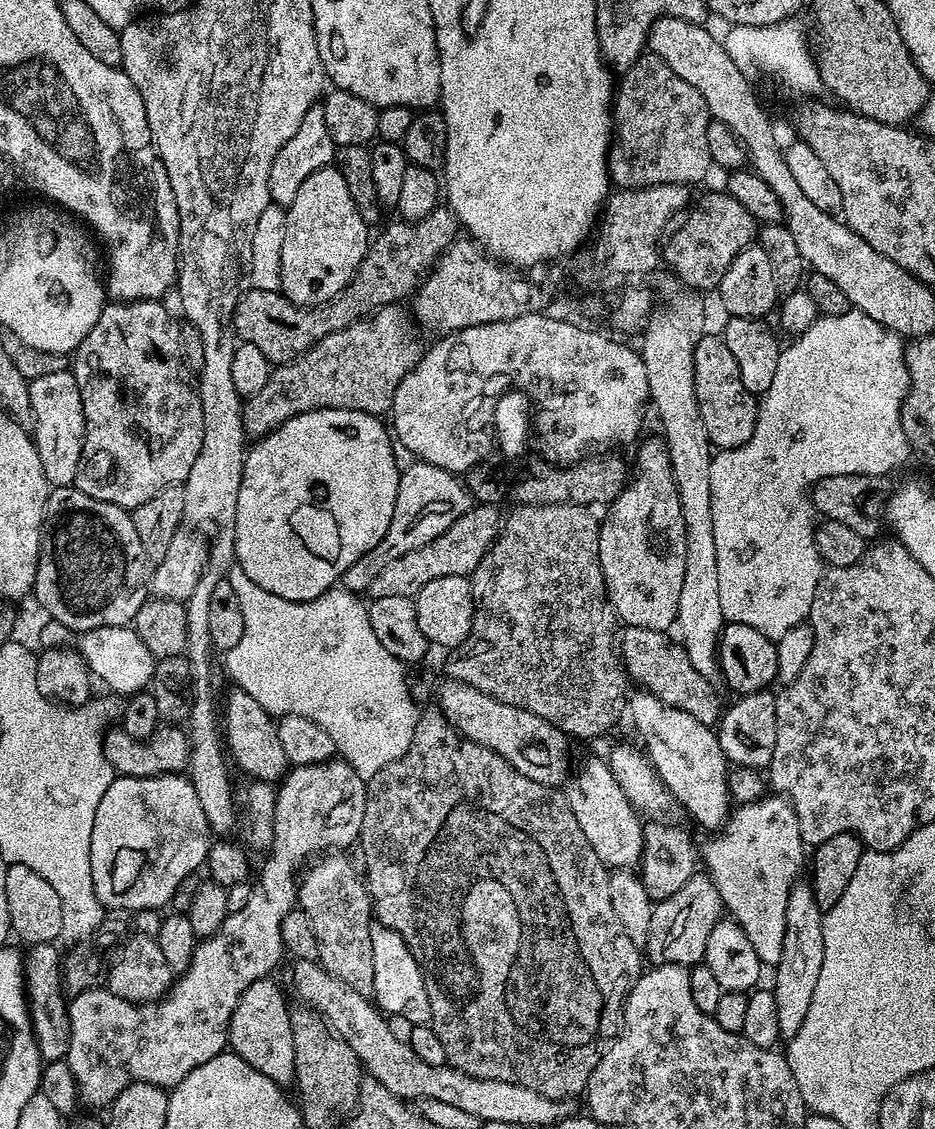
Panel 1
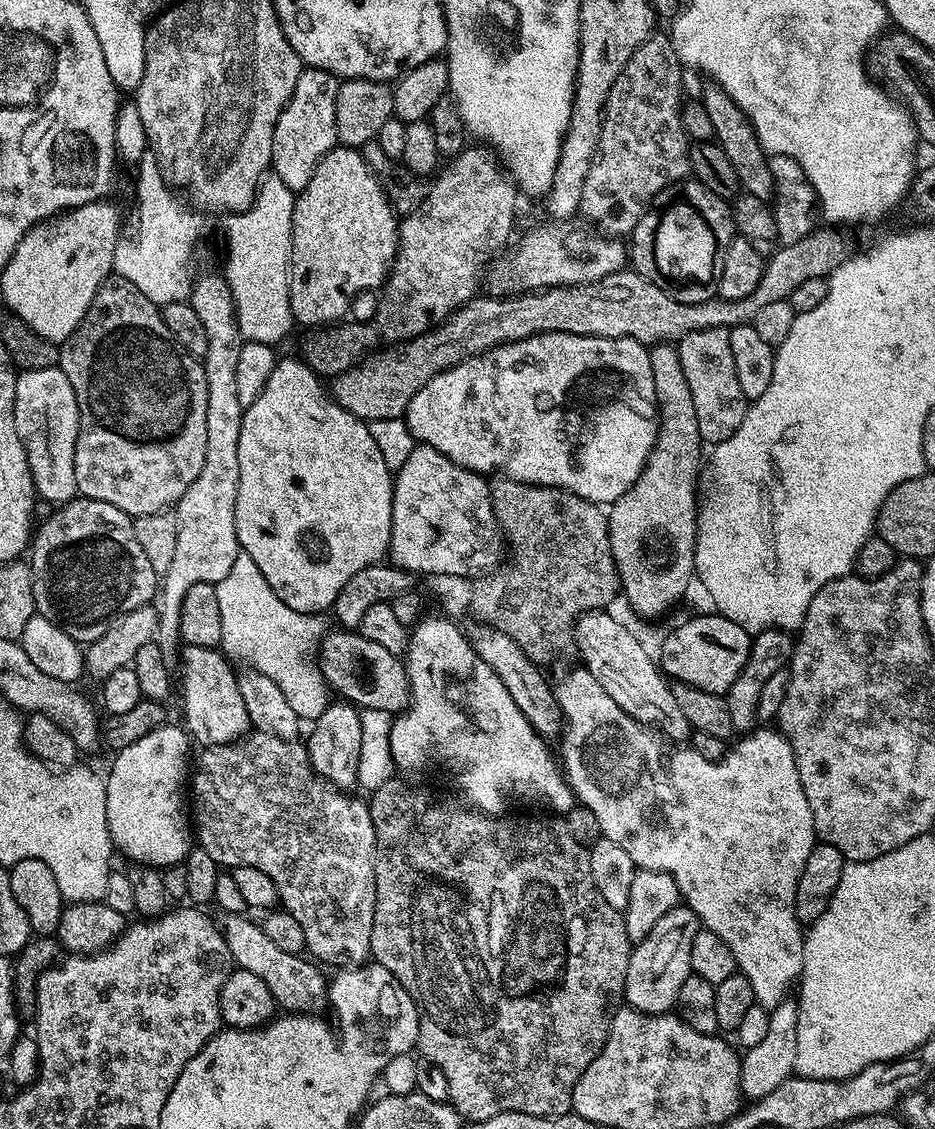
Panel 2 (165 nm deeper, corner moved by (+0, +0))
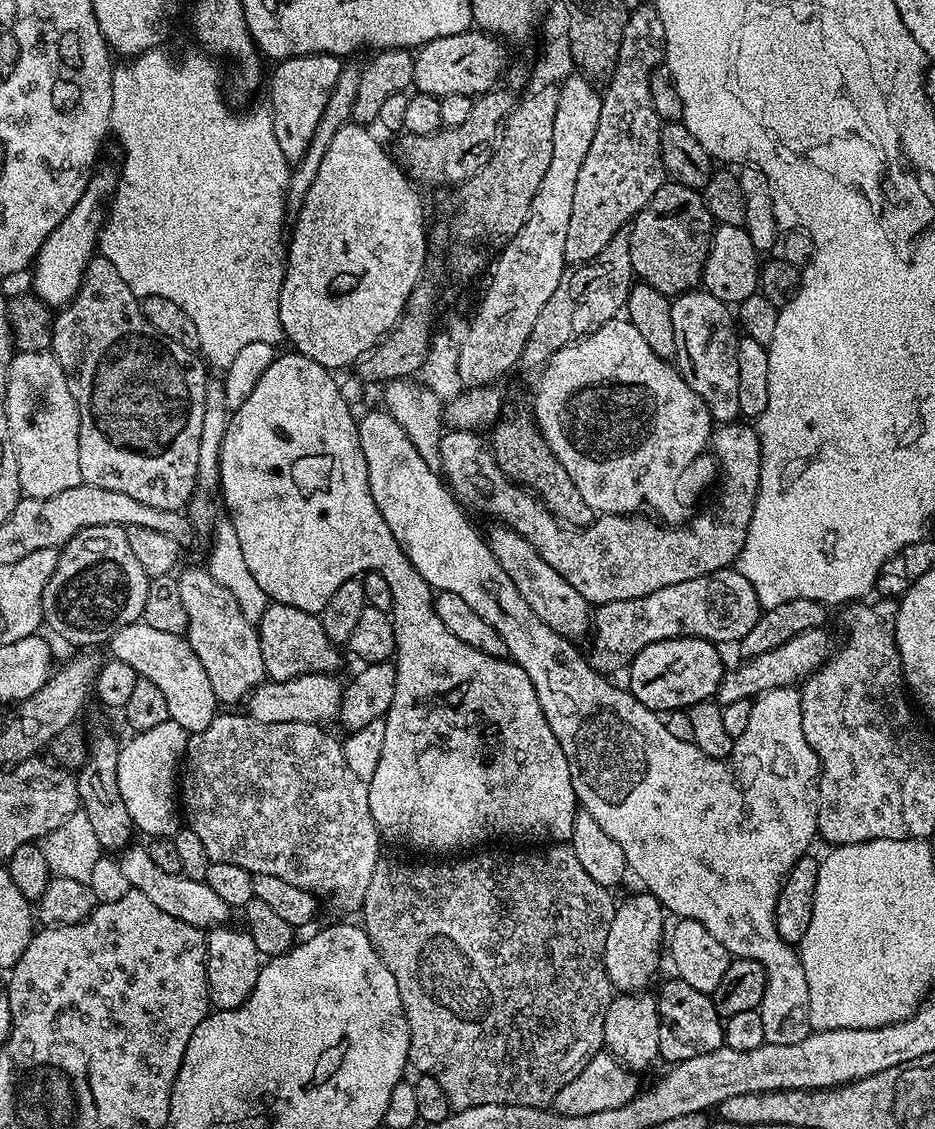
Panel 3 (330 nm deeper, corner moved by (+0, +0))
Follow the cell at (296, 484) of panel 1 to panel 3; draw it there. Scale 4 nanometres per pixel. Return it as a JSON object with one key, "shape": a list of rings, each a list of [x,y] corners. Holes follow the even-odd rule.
{"shape":[[[288,350],[285,356],[284,353],[277,355],[276,360],[270,362],[266,374],[262,374],[258,386],[254,386],[254,391],[250,393],[250,398],[246,398],[246,402],[242,402],[242,406],[238,406],[238,410],[228,417],[226,438],[222,440],[220,451],[218,492],[224,495],[224,504],[228,507],[226,516],[232,521],[234,532],[238,534],[242,558],[246,558],[246,566],[250,574],[254,574],[254,582],[262,586],[269,601],[318,614],[326,606],[326,602],[330,602],[331,595],[334,594],[334,590],[338,590],[338,586],[342,586],[342,582],[363,577],[363,572],[377,572],[384,579],[384,584],[392,595],[390,615],[396,643],[394,702],[390,702],[388,715],[383,719],[386,738],[382,742],[382,758],[378,758],[378,770],[374,770],[374,778],[367,781],[370,814],[374,818],[376,828],[385,841],[393,840],[394,843],[405,844],[408,848],[425,848],[428,852],[448,852],[444,854],[460,854],[465,850],[475,849],[472,848],[475,844],[484,844],[487,840],[571,841],[578,801],[574,794],[574,786],[570,782],[570,762],[566,762],[566,754],[562,754],[562,746],[558,746],[558,738],[554,738],[554,730],[550,730],[550,722],[546,722],[546,714],[542,714],[534,682],[530,682],[530,678],[526,678],[526,670],[513,664],[511,659],[491,656],[474,646],[466,646],[466,642],[454,638],[454,634],[446,630],[442,618],[438,618],[434,590],[428,585],[426,578],[422,578],[422,574],[414,570],[402,546],[398,546],[394,534],[390,534],[390,526],[386,526],[382,510],[374,506],[370,482],[366,478],[366,458],[358,442],[358,420],[355,415],[352,417],[352,408],[344,401],[344,396],[332,376],[335,375],[329,369],[301,356],[295,350]]]}

